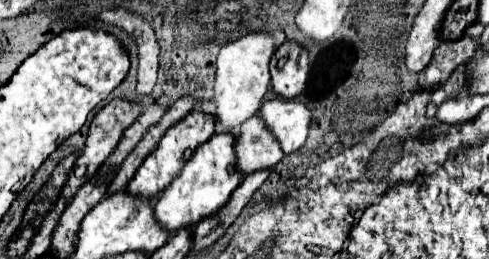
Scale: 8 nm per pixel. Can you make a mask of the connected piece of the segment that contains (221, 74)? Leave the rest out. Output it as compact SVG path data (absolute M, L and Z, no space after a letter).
M252 32L220 50L212 96L212 102L216 104L216 112L212 114L214 134L234 134L242 126L242 122L246 122L246 118L252 118L258 112L270 86L268 64L274 50L274 40L262 32Z

